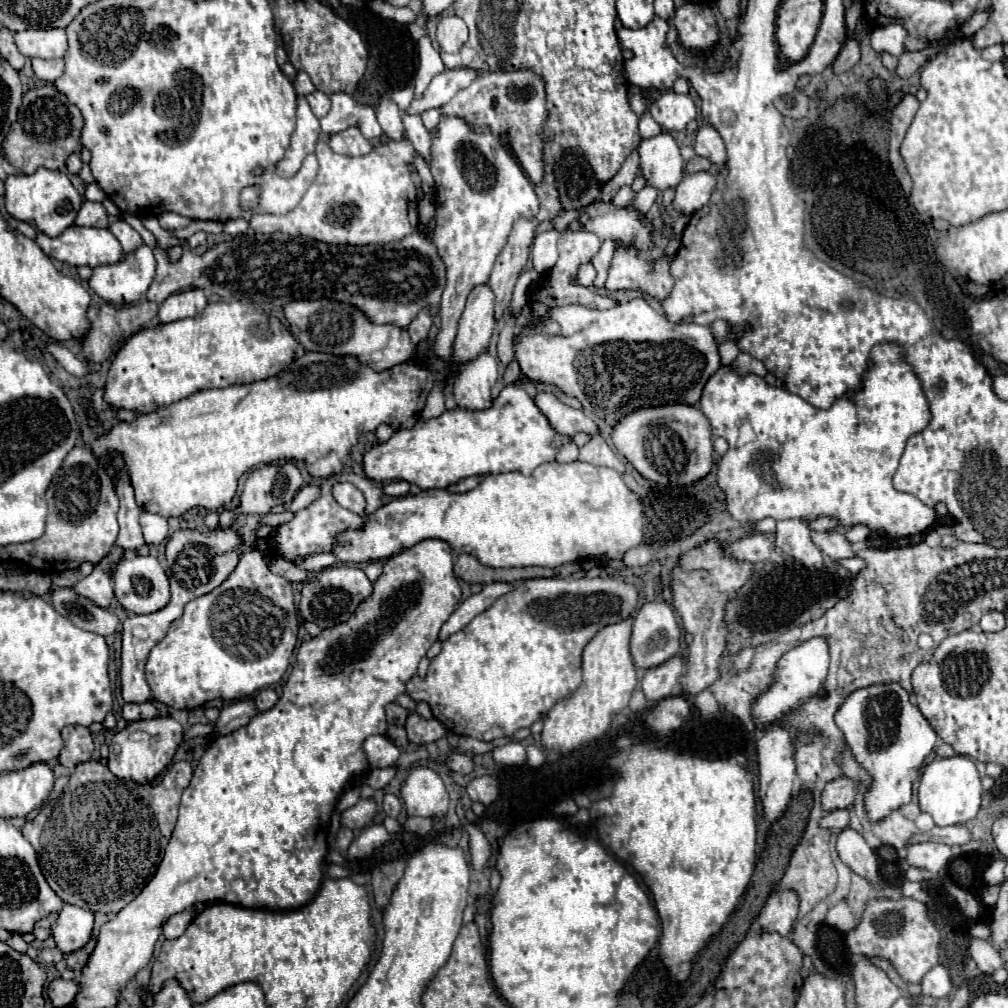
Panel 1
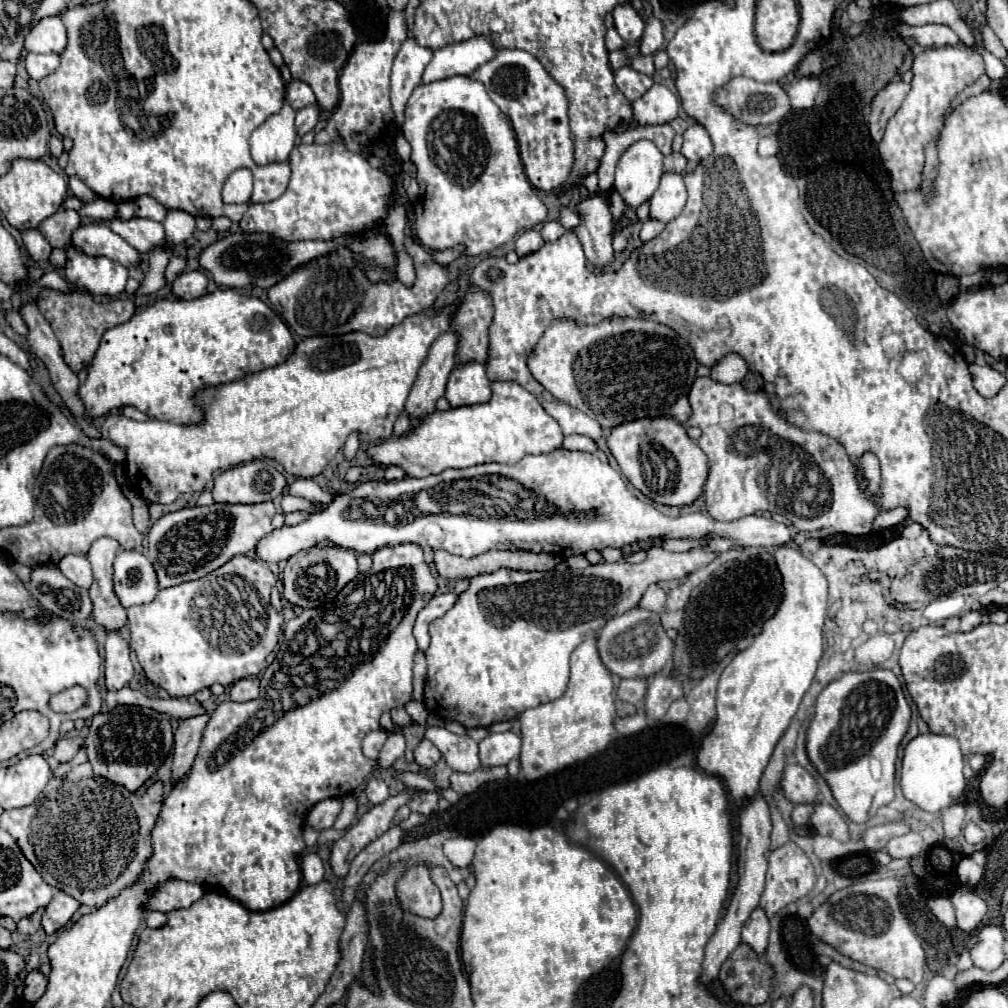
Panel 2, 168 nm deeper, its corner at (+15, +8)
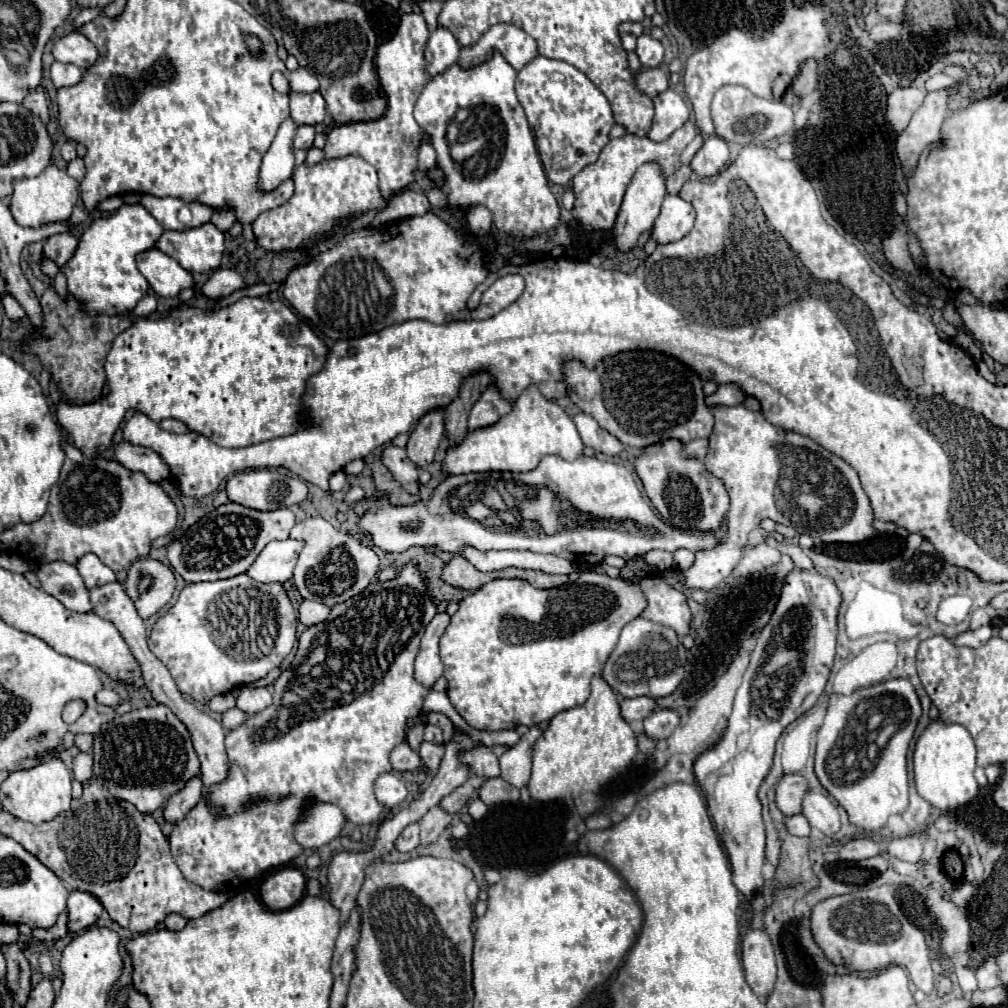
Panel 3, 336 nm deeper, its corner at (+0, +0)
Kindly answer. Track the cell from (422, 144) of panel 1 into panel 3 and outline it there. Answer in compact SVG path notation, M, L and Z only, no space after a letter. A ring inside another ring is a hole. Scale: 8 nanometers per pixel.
M438 26L426 44L426 68L430 76L436 76L438 72L444 72L444 68L450 68L458 62L462 46L458 44L456 36L444 28Z

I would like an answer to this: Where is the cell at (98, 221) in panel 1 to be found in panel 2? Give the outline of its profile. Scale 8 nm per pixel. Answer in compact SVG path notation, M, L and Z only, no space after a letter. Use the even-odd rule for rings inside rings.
M59 208L53 216L49 216L47 220L43 220L39 224L39 232L51 242L51 246L59 246L59 248L67 248L71 232L81 224L81 216L77 210L69 210L69 208Z

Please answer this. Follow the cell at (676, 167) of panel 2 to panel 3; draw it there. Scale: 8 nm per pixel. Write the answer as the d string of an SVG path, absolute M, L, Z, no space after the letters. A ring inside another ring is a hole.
M682 166L678 172L674 172L668 180L666 180L666 192L668 194L678 194L680 188L684 186L684 182L690 178L692 168L690 166Z

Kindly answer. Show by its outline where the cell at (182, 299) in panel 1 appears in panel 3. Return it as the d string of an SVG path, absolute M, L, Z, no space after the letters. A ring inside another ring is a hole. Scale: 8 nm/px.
M214 270L212 276L208 278L208 282L202 286L202 294L208 296L210 300L218 300L218 298L226 298L232 292L244 288L246 282L242 278L242 274L238 274L236 270Z

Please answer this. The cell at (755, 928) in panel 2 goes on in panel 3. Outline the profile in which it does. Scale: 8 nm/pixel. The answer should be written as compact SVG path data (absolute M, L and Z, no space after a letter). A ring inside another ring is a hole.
M750 930L744 934L742 966L752 992L760 998L766 998L776 982L776 958L770 938L764 930Z

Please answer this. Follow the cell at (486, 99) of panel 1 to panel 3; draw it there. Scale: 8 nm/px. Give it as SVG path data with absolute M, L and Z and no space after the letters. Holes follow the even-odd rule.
M536 56L518 72L516 94L534 132L548 180L568 186L584 166L598 160L600 150L610 140L608 134L616 122L608 98L584 72L546 56Z

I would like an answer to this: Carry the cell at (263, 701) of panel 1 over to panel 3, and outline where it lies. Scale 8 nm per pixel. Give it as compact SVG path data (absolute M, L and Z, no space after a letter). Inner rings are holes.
M242 686L236 698L236 706L246 714L258 714L272 704L270 688L248 688Z

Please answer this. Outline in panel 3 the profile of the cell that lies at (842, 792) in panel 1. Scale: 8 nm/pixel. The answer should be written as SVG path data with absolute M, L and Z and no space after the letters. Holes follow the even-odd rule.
M786 774L776 784L776 806L784 816L794 816L802 808L802 796L808 790L808 784L798 774Z

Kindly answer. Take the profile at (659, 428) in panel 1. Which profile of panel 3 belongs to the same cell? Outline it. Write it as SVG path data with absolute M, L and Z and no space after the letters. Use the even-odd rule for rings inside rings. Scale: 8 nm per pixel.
M664 440L660 444L648 446L642 456L636 458L636 472L654 508L674 528L716 532L722 526L724 516L730 508L724 484L714 478L700 460L686 458L678 440Z

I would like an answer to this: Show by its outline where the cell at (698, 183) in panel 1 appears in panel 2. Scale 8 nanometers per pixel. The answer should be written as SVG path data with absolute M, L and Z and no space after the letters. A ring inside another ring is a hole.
M665 172L659 188L651 196L651 218L669 222L677 218L687 202L687 190L683 182L683 174Z

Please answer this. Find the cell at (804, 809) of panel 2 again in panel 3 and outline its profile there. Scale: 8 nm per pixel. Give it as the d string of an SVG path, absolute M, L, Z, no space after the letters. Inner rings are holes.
M796 814L796 816L788 816L784 820L788 832L792 832L794 836L810 836L810 826L808 826L808 820L802 816L802 814Z

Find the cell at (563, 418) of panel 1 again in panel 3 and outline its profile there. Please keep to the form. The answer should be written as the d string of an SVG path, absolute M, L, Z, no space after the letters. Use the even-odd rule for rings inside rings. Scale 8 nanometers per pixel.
M580 412L580 414L574 416L574 424L578 426L578 432L580 432L584 446L590 446L596 452L602 452L602 454L608 454L608 456L616 456L624 450L620 440L614 438L608 430L600 428L598 422L592 416Z

